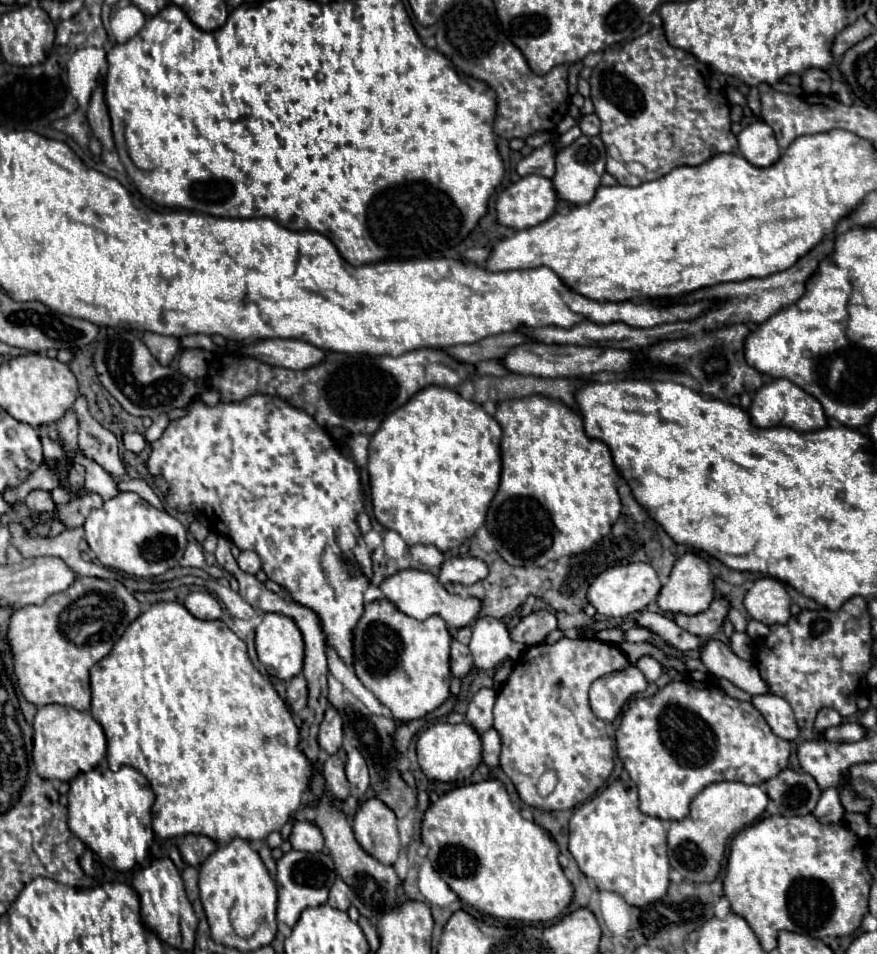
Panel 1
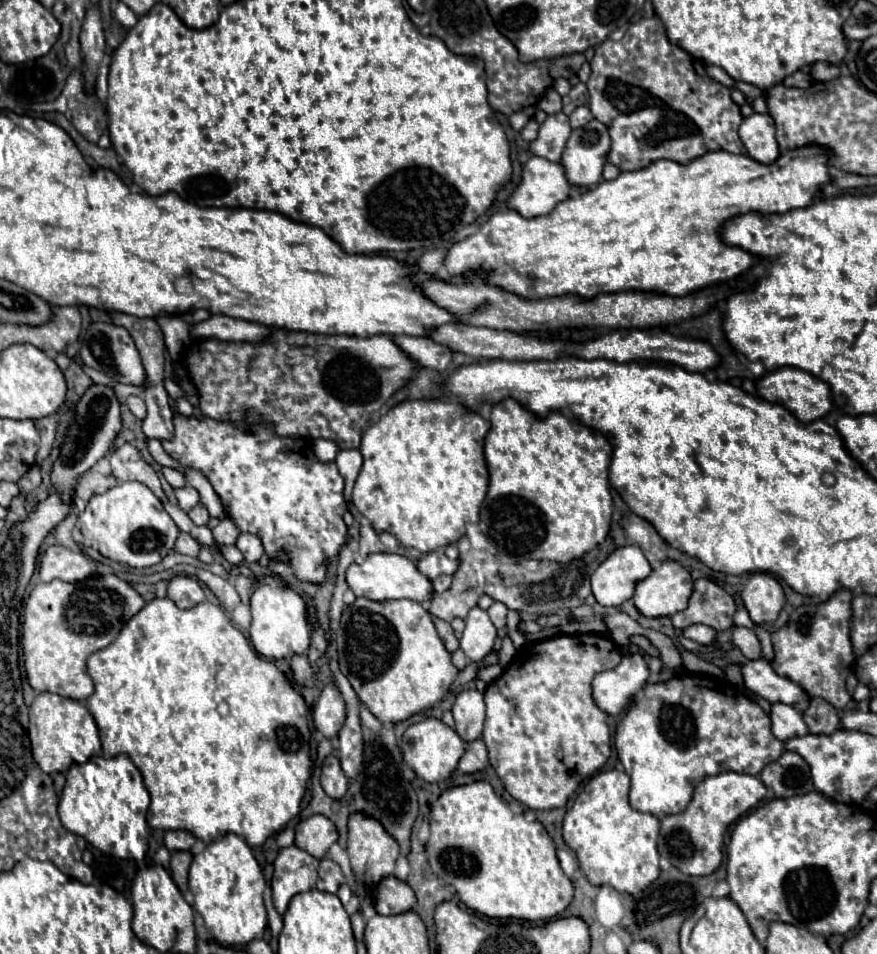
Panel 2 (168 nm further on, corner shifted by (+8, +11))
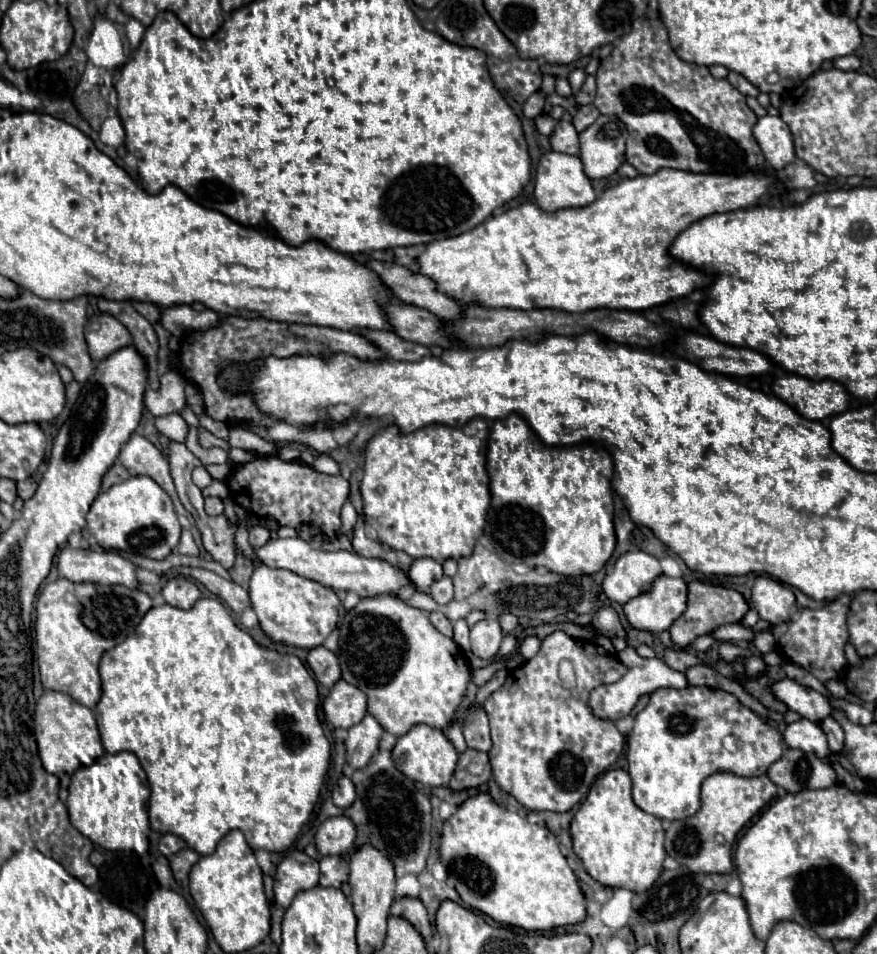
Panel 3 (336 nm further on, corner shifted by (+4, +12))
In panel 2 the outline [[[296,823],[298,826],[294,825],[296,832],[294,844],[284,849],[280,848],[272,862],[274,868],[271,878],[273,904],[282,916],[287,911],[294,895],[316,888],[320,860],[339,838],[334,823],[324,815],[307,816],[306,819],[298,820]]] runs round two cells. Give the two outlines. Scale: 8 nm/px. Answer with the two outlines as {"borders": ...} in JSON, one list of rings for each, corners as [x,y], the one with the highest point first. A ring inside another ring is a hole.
{"borders":[[[[324,815],[307,816],[296,823],[298,826],[294,825],[296,836],[293,845],[308,851],[316,859],[322,860],[329,847],[339,838],[334,823]]],[[[296,845],[280,848],[273,858],[271,878],[273,904],[280,915],[287,911],[294,895],[316,888],[319,863],[319,859]]]]}

